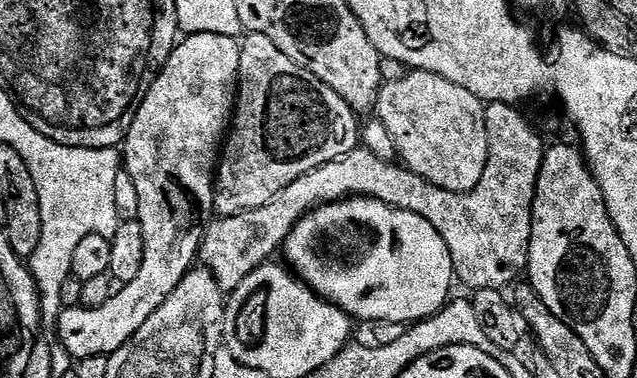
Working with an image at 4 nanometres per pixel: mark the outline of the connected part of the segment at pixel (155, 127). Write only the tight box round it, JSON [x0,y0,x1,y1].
[55,33,240,361]

